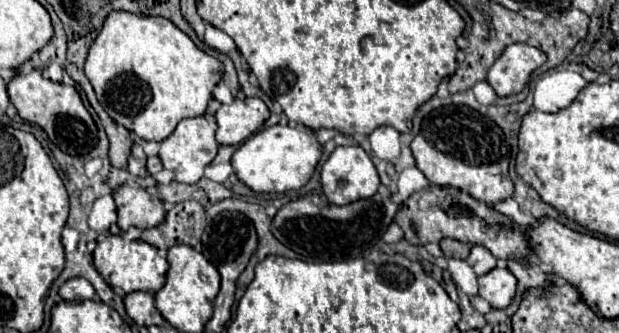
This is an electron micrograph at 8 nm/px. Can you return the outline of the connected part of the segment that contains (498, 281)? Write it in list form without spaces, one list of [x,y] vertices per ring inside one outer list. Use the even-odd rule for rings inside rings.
[[[495,267],[479,277],[479,295],[487,299],[495,309],[505,309],[513,301],[517,291],[517,279],[507,267]]]

